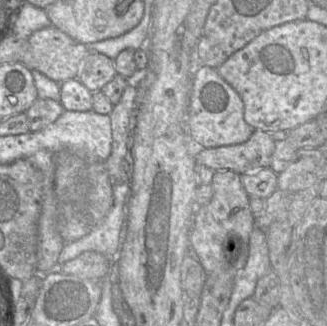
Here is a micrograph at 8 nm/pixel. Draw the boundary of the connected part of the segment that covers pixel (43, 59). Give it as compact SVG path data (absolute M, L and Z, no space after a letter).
M51 25L29 36L21 62L27 68L36 69L51 80L62 83L77 78L81 63L89 53L85 44Z

